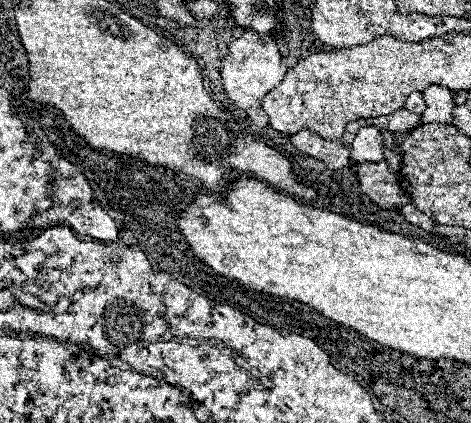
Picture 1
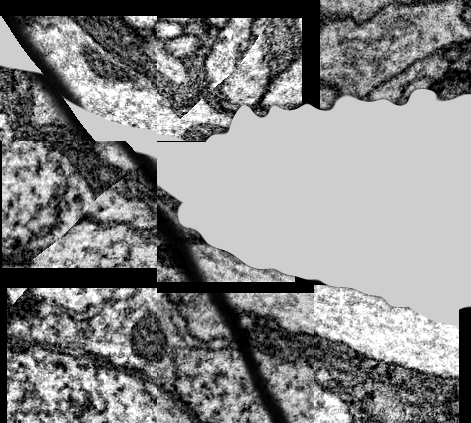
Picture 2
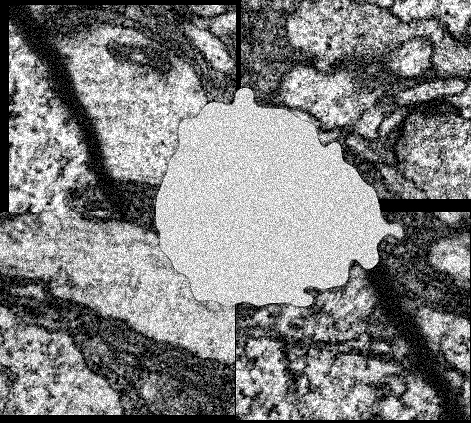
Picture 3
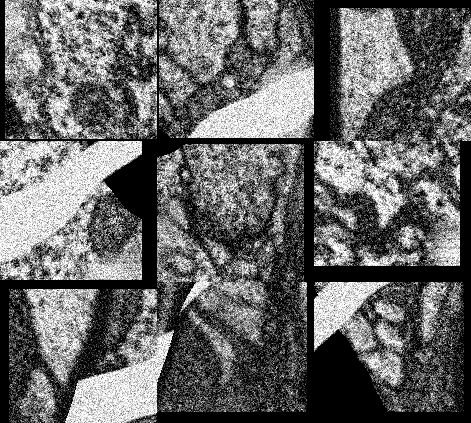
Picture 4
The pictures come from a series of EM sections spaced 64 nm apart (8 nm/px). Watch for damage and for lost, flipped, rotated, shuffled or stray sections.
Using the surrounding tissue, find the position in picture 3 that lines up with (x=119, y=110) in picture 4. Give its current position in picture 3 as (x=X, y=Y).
(x=369, y=350)

